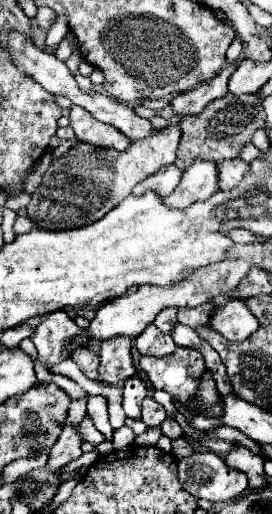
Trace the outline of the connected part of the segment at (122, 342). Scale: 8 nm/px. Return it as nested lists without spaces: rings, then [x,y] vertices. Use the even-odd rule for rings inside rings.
[[[115,337],[101,343],[101,363],[99,363],[99,375],[105,381],[107,377],[115,377],[111,385],[121,385],[127,375],[135,373],[135,365],[131,359],[131,339],[129,337]]]

